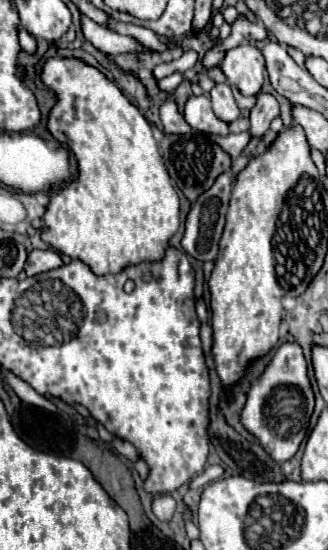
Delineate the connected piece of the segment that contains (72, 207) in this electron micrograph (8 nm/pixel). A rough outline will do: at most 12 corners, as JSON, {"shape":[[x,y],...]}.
{"shape":[[48,58],[46,128],[78,178],[42,240],[94,274],[180,226],[152,126],[82,58]]}

